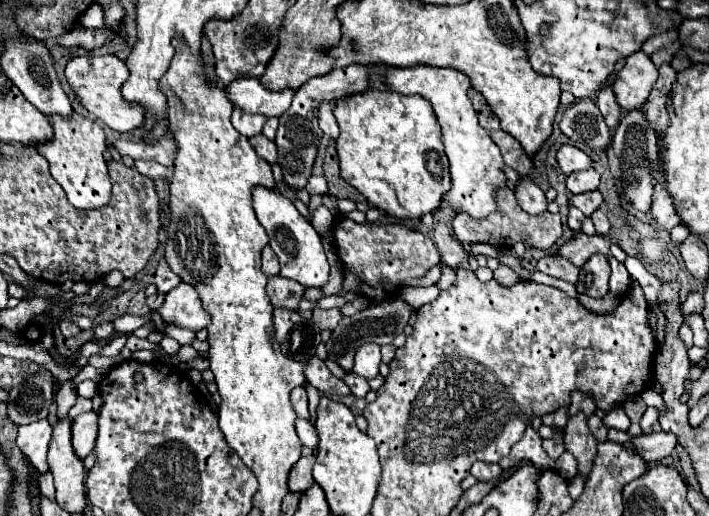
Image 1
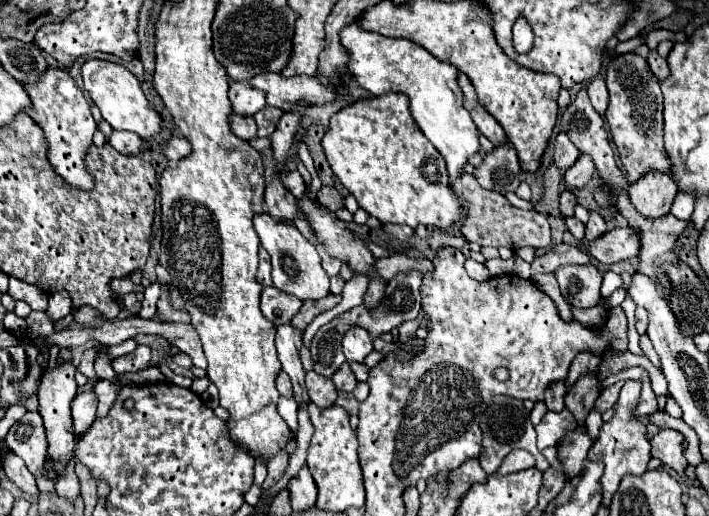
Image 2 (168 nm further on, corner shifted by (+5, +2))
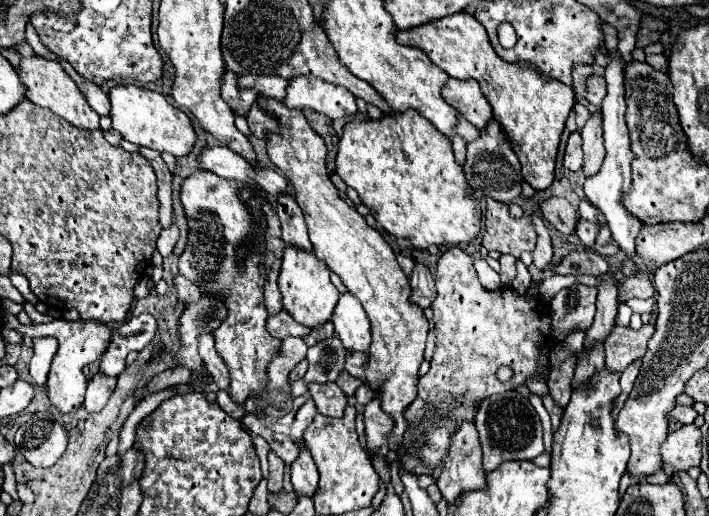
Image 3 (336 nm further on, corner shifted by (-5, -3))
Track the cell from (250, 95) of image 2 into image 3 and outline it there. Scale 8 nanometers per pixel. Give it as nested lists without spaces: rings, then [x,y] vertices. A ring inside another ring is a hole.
[[[242,76],[238,80],[240,88],[252,88],[258,92],[258,96],[268,98],[268,100],[284,100],[286,94],[286,86],[288,80],[280,78],[280,76],[258,76],[258,78],[250,78],[250,76]]]

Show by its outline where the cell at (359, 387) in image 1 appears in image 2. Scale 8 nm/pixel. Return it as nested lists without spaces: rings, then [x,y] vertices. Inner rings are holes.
[[[344,363],[334,375],[332,375],[332,381],[334,381],[334,385],[336,385],[336,389],[338,391],[354,391],[354,387],[356,387],[356,377],[354,377],[354,373],[350,371],[350,365],[348,363]]]

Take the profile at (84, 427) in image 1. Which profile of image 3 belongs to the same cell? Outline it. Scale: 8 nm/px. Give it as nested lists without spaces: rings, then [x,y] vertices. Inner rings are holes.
[[[94,374],[90,378],[90,382],[88,382],[84,408],[90,414],[100,412],[106,406],[106,402],[108,402],[108,398],[110,398],[110,394],[112,394],[114,388],[116,388],[116,378],[106,378],[102,374]]]

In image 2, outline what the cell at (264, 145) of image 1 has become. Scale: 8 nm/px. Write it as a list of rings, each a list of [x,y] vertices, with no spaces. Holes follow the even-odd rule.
[[[230,113],[230,129],[234,135],[238,135],[240,139],[248,141],[252,137],[256,137],[256,123],[254,117],[242,117],[238,113]]]

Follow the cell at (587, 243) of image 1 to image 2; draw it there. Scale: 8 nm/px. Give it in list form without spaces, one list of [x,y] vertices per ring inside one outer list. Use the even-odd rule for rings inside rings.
[[[616,227],[588,243],[588,253],[596,261],[606,263],[606,265],[638,257],[640,249],[642,249],[640,237],[630,227]]]

